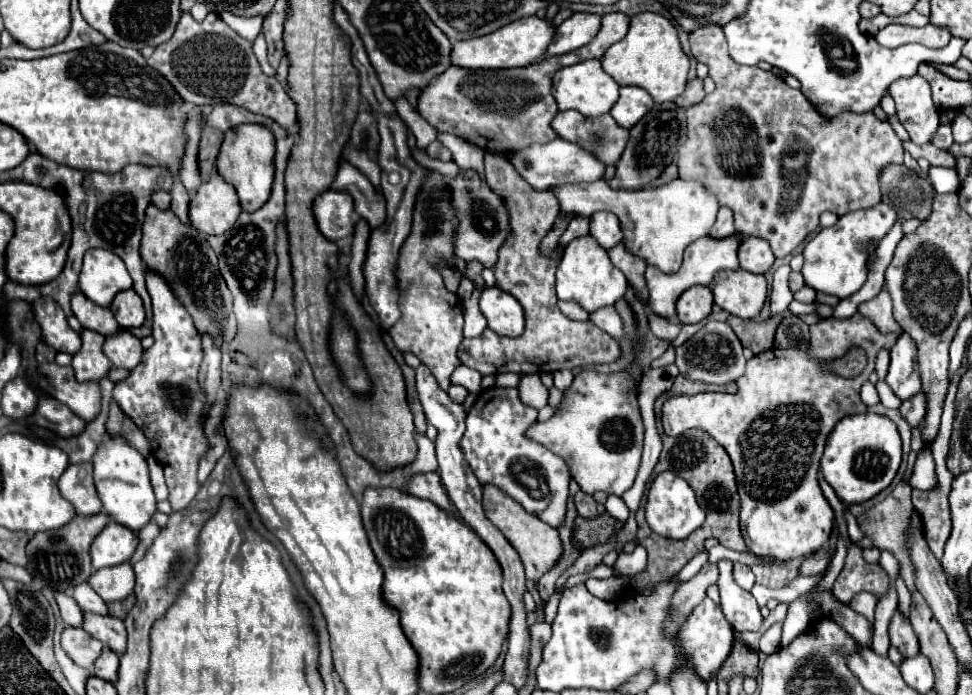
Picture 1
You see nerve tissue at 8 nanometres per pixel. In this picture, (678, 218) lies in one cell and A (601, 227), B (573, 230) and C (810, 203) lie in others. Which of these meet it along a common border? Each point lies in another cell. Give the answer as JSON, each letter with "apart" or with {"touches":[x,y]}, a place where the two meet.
{"A":{"touches":[617,218]},"B":{"touches":[581,216]},"C":{"touches":[706,185]}}

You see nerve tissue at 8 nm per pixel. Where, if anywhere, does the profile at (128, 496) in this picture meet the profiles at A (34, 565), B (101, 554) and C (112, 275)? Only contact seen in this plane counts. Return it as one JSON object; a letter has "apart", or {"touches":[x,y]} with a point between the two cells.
{"A":{"touches":[107,514]},"B":{"touches":[123,525]},"C":"apart"}

